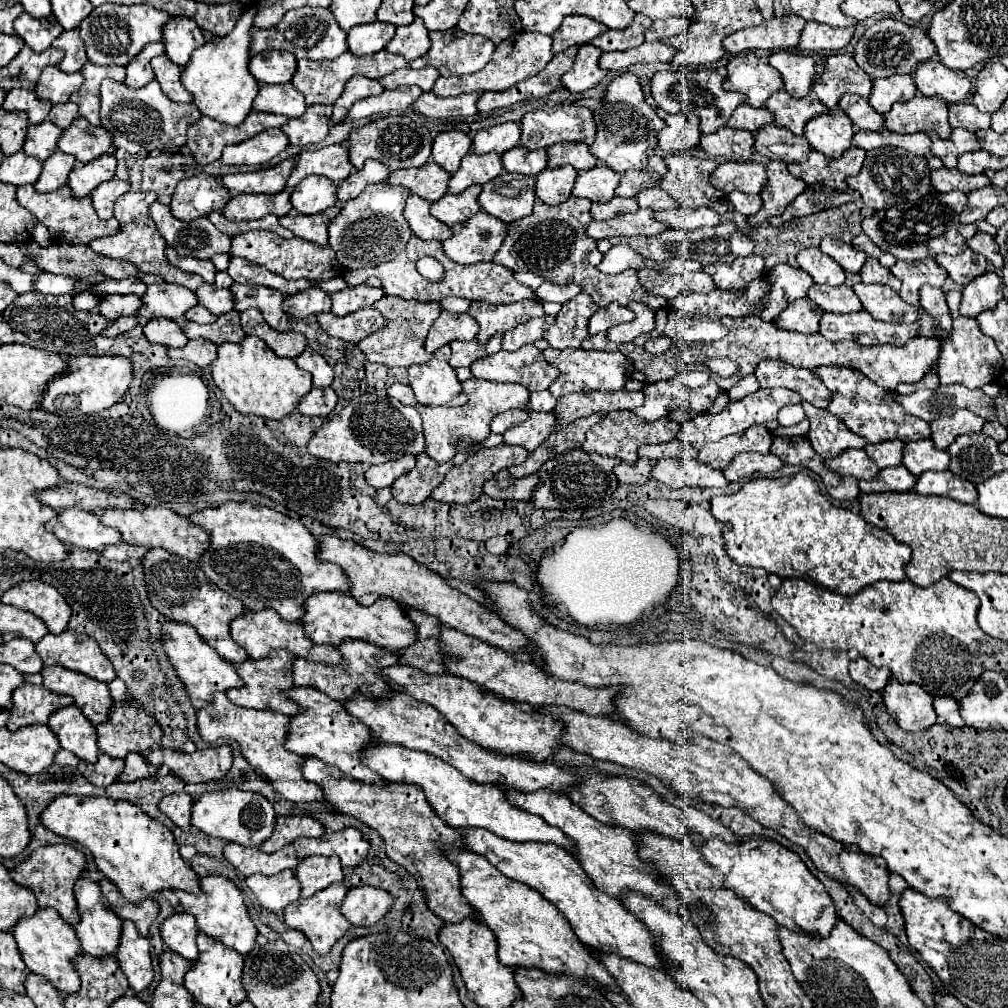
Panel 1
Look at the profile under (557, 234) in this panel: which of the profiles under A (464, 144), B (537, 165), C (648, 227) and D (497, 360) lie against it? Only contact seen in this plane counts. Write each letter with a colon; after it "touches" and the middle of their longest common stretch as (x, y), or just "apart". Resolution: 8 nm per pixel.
A: apart
B: apart
C: touches (587, 234)
D: apart

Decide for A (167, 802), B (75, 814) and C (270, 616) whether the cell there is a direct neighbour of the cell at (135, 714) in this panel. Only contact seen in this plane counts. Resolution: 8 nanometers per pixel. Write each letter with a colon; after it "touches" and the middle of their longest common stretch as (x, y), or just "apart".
A: apart
B: apart
C: apart

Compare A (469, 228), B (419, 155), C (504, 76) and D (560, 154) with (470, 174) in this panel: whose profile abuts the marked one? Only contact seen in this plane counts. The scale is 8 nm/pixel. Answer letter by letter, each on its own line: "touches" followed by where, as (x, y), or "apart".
A: apart
B: apart
C: apart
D: apart

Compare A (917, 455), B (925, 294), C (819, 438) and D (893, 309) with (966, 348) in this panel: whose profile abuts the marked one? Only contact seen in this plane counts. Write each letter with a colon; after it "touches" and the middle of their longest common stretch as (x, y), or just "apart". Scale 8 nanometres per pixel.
A: apart
B: touches (949, 313)
C: apart
D: apart

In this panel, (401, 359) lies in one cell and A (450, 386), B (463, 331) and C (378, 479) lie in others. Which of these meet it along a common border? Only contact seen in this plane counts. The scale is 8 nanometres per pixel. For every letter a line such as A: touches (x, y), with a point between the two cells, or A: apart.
A: touches (421, 363)
B: touches (428, 333)
C: apart

